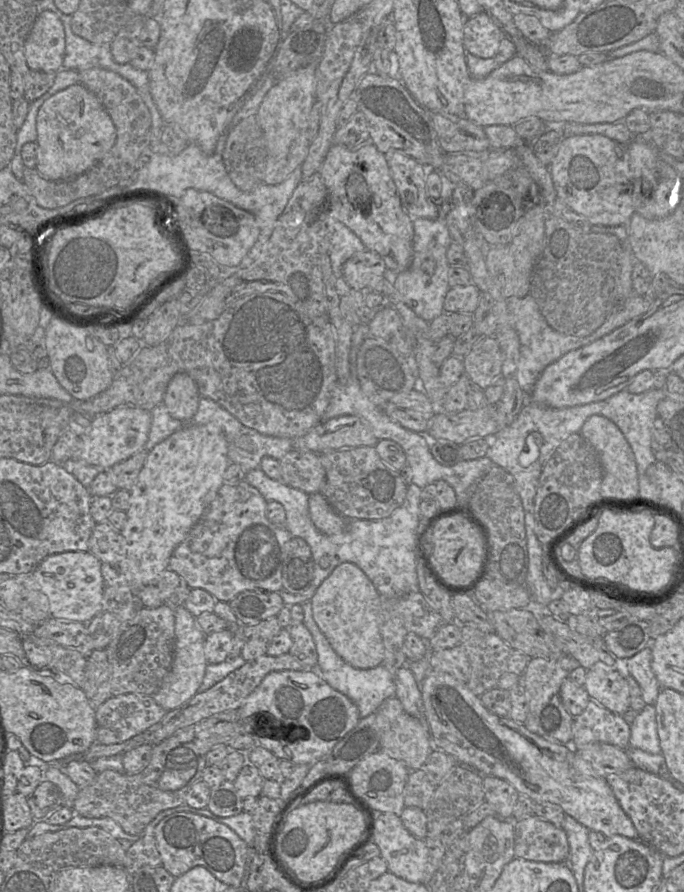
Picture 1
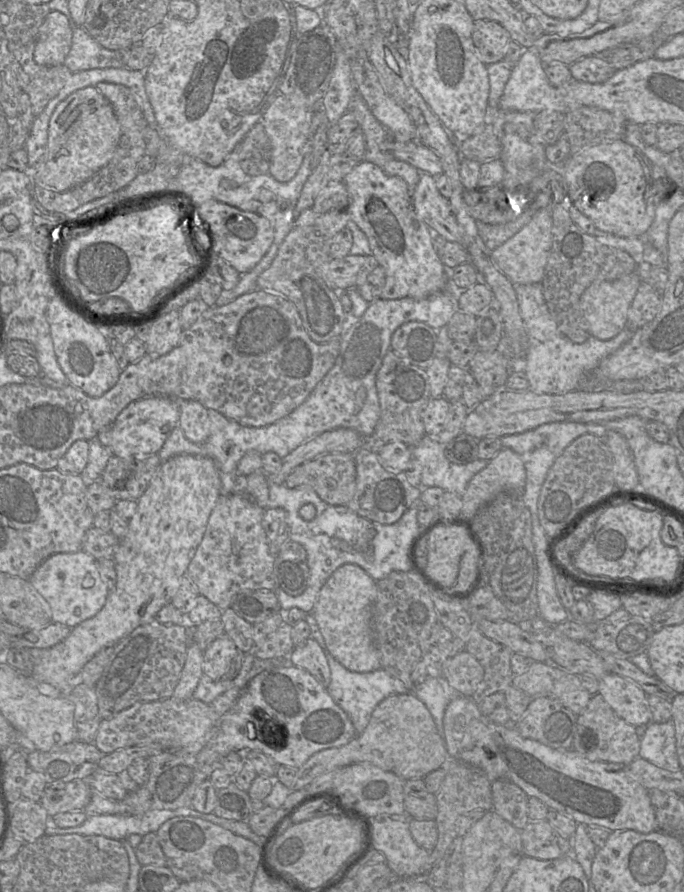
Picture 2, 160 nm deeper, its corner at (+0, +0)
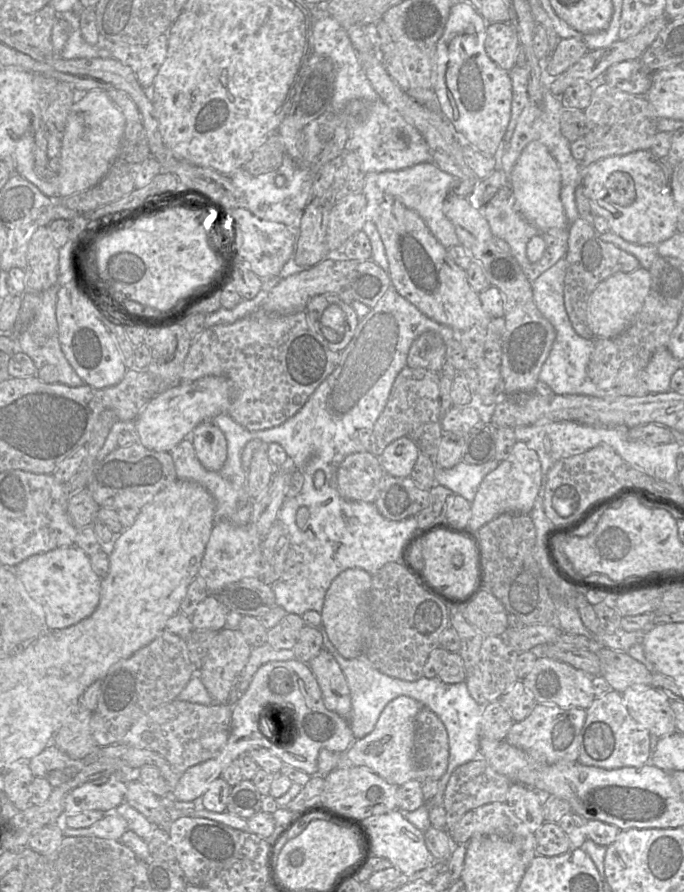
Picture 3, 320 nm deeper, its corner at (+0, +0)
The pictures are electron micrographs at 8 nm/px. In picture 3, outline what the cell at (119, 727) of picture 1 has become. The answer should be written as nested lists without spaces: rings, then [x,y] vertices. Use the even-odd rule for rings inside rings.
[[[174,699],[140,717],[120,744],[157,752],[183,774],[188,768],[216,757],[224,748],[231,732],[232,708],[229,703],[202,705]]]

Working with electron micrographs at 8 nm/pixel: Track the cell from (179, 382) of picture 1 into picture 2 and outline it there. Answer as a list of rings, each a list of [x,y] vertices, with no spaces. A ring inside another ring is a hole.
[[[179,401],[180,417],[178,425],[191,442],[204,443],[210,435],[208,409],[198,401]]]

